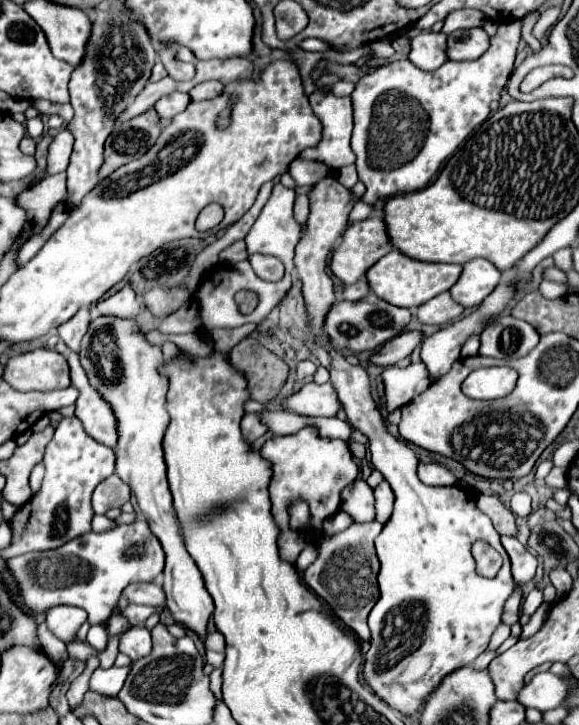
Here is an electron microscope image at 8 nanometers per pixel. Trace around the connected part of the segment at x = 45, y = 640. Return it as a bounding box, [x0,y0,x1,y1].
[37,622,68,662]

